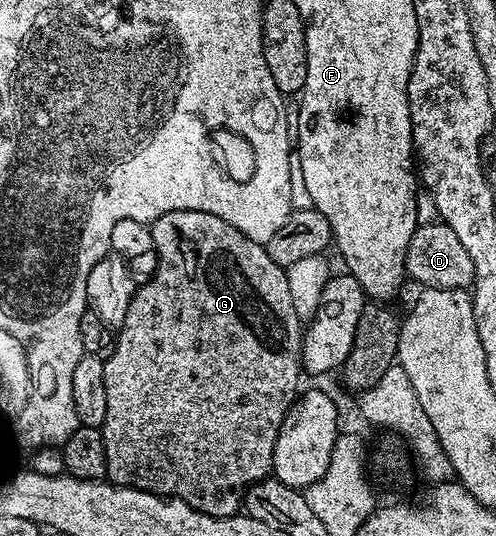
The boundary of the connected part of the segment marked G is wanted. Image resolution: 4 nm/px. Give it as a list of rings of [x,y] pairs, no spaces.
[[[174,210],[165,212],[157,221],[150,223],[155,247],[159,250],[159,263],[147,282],[138,287],[129,306],[129,312],[122,326],[118,327],[117,337],[110,354],[106,355],[105,402],[107,411],[102,424],[107,460],[107,478],[116,486],[128,486],[159,494],[162,498],[176,498],[197,512],[205,512],[214,518],[234,518],[240,513],[247,497],[247,487],[263,481],[272,473],[273,444],[281,432],[281,424],[290,412],[291,405],[300,393],[299,374],[303,369],[304,323],[293,308],[293,292],[289,292],[289,280],[284,267],[278,266],[269,256],[266,245],[249,240],[245,232],[237,232],[233,224],[213,216],[209,212],[196,210]]]

